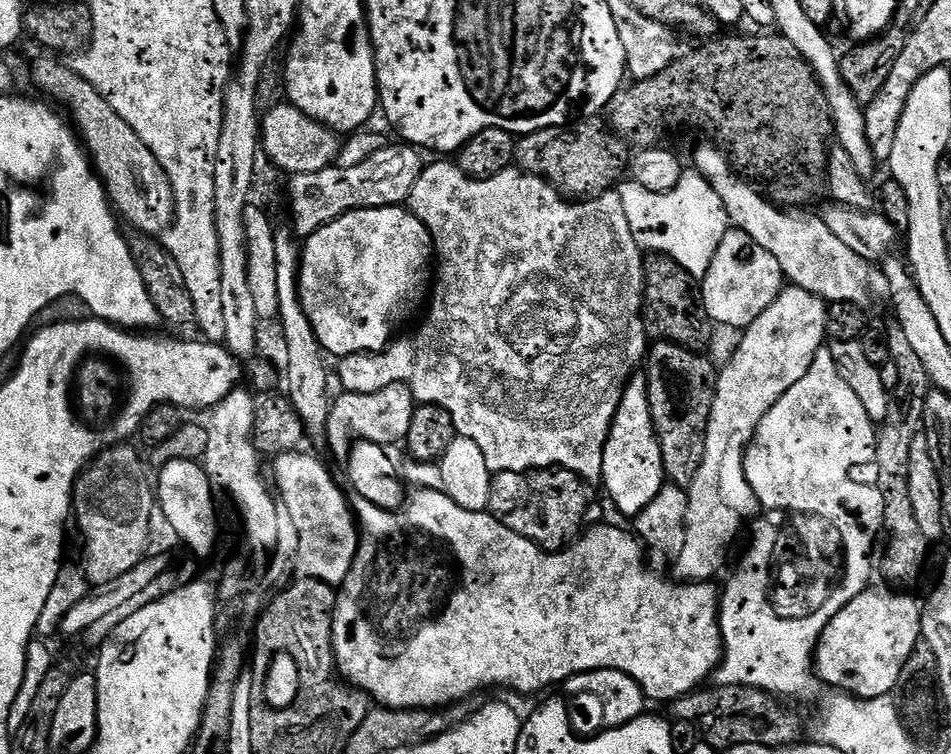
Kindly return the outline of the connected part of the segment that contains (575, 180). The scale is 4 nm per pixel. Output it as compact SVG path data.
M576 122L568 127L547 128L519 137L515 163L523 171L547 180L569 201L595 200L621 183L620 175L623 172L625 175L630 160L630 152L624 141L603 123L596 123L600 122Z

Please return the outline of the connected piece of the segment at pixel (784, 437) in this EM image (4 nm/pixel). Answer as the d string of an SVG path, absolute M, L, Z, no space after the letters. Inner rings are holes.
M822 350L814 358L814 362L810 366L810 370L806 370L806 378L802 378L802 382L794 382L794 386L790 386L790 390L786 390L786 394L782 394L782 398L778 398L778 402L766 414L766 418L762 418L762 422L758 426L758 430L754 434L754 438L748 443L748 449L744 452L744 473L750 482L750 486L756 495L756 504L764 507L768 513L765 514L765 524L760 524L756 528L756 541L752 544L752 549L748 552L748 557L740 564L740 569L732 576L732 581L725 588L722 588L720 598L720 639L722 641L722 659L719 668L714 673L714 680L717 685L723 687L738 686L744 684L747 688L756 688L758 691L768 692L769 695L777 698L785 698L784 696L797 696L800 700L816 700L820 696L821 681L818 679L814 671L814 657L816 654L816 644L820 640L820 635L826 630L826 626L838 614L838 610L842 610L854 598L858 598L858 594L869 591L872 580L872 572L874 576L874 560L872 564L872 551L876 548L876 535L881 535L882 521L884 518L884 503L882 502L882 494L876 488L874 480L874 468L876 463L876 433L877 425L866 414L866 410L862 406L860 399L854 395L854 390L850 390L850 386L846 386L846 382L842 379L842 374L838 374L838 366L834 366L834 358L831 351ZM792 510L814 510L818 514L824 514L826 518L830 518L844 534L846 544L848 544L848 558L850 558L850 570L846 576L846 582L842 582L842 586L836 590L836 594L832 594L828 600L820 600L816 594L792 594L788 598L764 598L764 586L766 586L766 558L772 552L772 544L776 540L778 530L782 530L784 526L802 526L802 522L792 520Z

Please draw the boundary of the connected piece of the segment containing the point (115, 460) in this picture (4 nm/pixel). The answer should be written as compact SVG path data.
M131 443L117 444L100 453L79 476L72 490L71 511L74 524L80 527L80 560L78 567L88 579L89 585L99 586L122 578L126 570L134 570L140 560L145 559L148 548L148 535L152 532L152 508L154 512L154 484L148 481L149 469L146 460L132 449Z

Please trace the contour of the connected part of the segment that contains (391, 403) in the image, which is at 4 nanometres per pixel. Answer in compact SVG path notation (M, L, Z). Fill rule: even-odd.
M391 384L386 386L386 390L378 390L374 394L341 391L339 395L332 404L332 413L328 416L328 440L332 443L334 451L347 453L353 438L357 441L368 440L381 446L396 443L399 445L404 441L410 430L410 418L414 407L412 391L406 385Z

